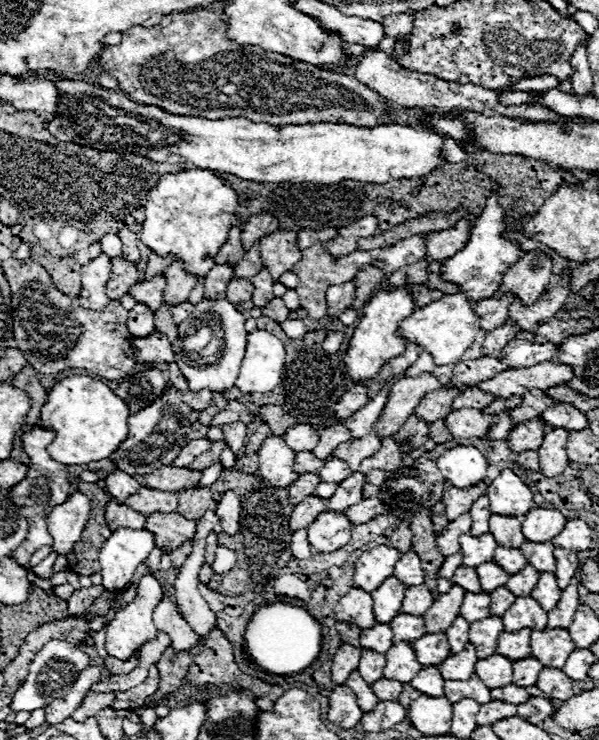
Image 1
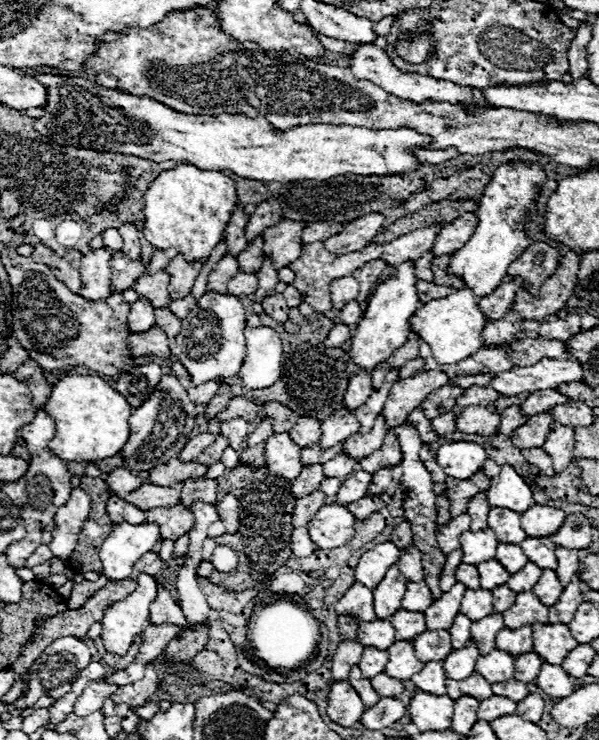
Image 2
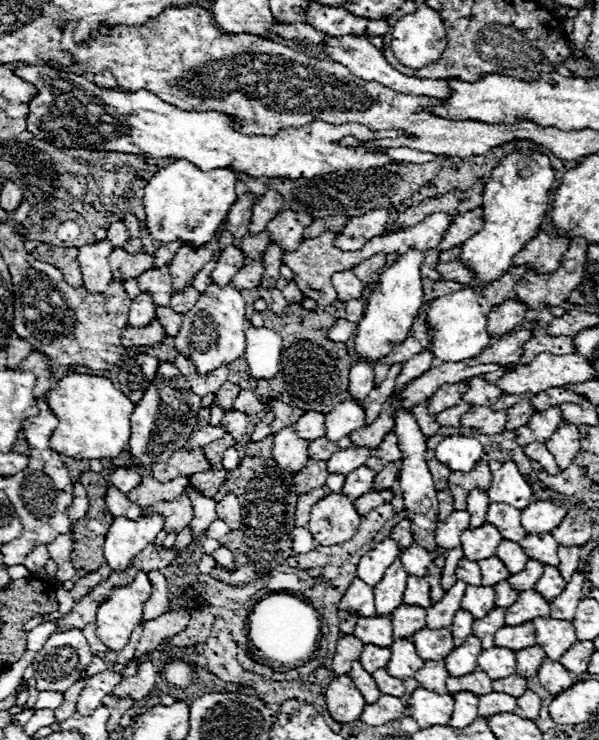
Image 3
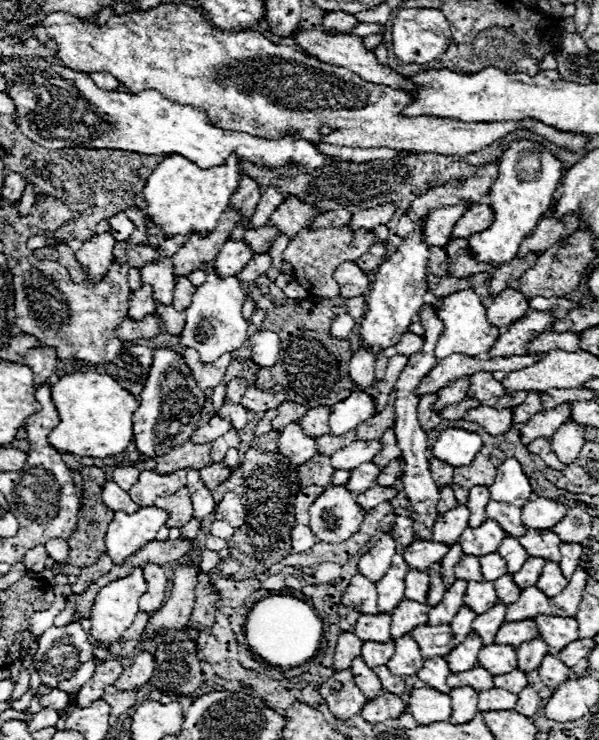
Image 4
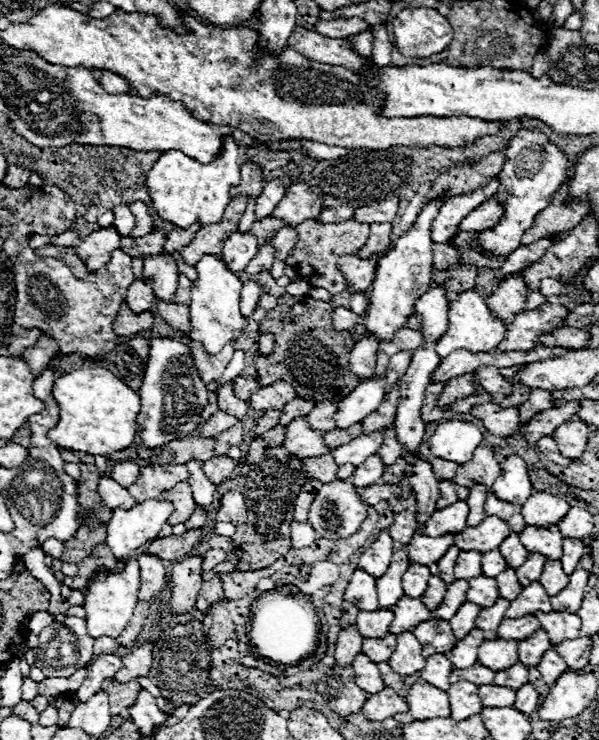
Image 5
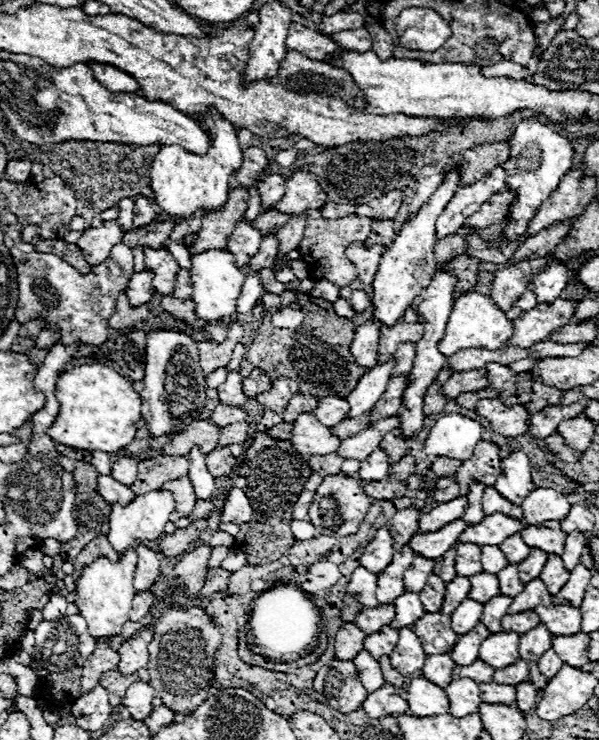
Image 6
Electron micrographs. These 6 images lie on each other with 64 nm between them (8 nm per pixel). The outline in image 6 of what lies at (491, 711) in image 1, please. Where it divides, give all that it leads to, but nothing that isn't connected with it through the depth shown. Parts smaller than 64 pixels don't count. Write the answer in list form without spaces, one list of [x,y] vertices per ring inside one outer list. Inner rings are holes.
[[[482,682],[480,686],[480,700],[488,704],[514,704],[514,686],[498,684],[498,682]]]

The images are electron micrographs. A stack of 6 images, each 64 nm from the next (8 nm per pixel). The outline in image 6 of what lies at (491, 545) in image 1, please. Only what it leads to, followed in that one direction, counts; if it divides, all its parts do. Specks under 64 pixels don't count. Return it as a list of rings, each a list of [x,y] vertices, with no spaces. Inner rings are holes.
[[[492,514],[492,516],[484,516],[484,520],[480,524],[474,524],[472,528],[468,526],[460,534],[460,542],[472,542],[472,544],[480,544],[480,546],[486,546],[486,544],[498,546],[508,536],[522,532],[524,528],[528,528],[528,524],[524,520]]]

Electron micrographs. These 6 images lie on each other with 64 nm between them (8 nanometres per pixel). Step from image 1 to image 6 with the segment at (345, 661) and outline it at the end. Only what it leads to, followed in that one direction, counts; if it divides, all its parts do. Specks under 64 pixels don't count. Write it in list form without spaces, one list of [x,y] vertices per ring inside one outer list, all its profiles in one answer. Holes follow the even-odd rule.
[[[344,622],[336,634],[336,658],[352,660],[360,652],[364,638],[366,634],[354,622]]]

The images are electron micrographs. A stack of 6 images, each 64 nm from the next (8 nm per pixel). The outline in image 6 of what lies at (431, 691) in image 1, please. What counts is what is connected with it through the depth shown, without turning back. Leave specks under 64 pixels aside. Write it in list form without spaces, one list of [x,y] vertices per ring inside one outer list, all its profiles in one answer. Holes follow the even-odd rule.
[[[448,652],[428,656],[424,662],[424,668],[422,668],[422,676],[426,680],[436,682],[440,688],[446,688],[452,682],[452,670],[454,668],[456,668],[456,662],[452,660],[452,656]]]

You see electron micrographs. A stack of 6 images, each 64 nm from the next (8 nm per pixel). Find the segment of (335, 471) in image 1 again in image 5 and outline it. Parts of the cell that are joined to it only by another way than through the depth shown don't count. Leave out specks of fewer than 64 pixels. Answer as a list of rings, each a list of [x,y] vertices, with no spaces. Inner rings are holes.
[[[376,430],[376,432],[370,432],[370,434],[360,434],[358,438],[350,440],[348,444],[342,444],[338,446],[332,456],[334,460],[342,466],[342,464],[354,464],[354,466],[360,466],[368,456],[376,454],[380,444],[382,444],[382,438],[384,438],[384,430]]]

